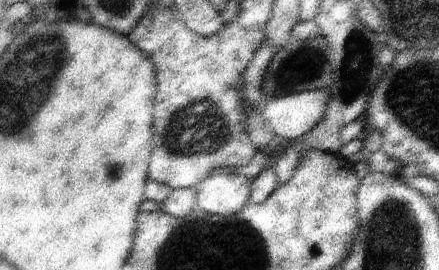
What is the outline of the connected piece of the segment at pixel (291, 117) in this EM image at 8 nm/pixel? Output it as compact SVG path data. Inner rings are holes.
M311 90L279 98L269 98L261 110L265 122L285 144L295 142L323 120L331 90Z

